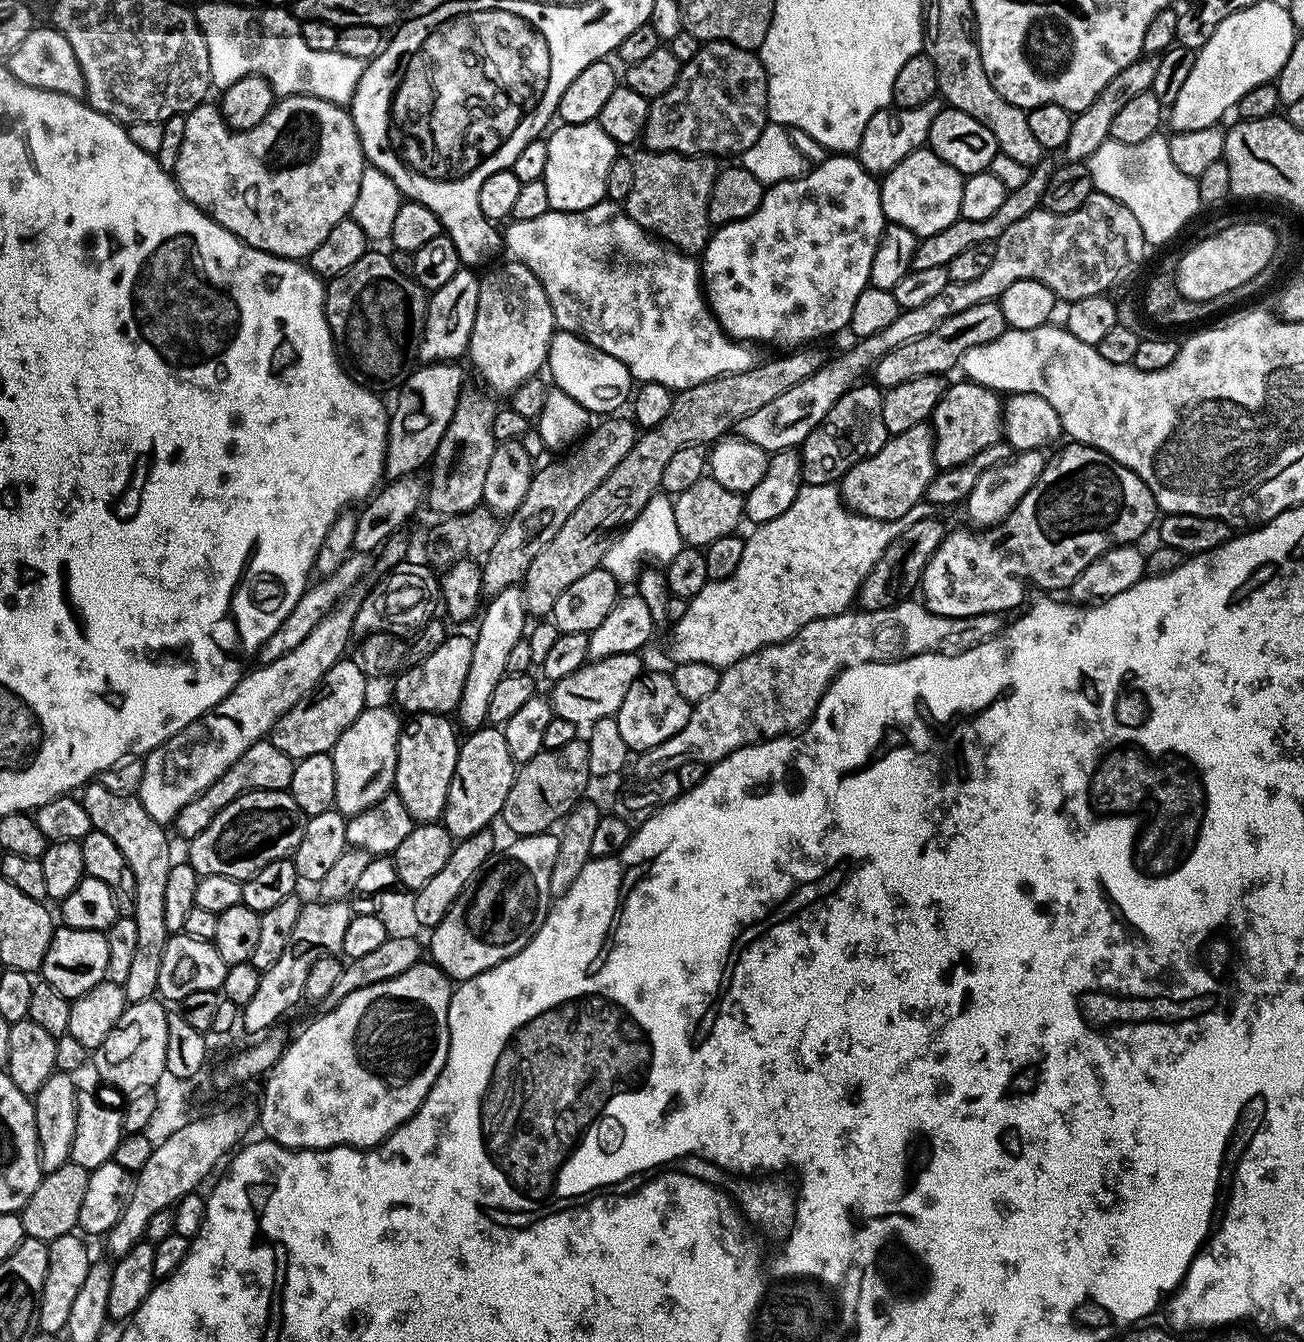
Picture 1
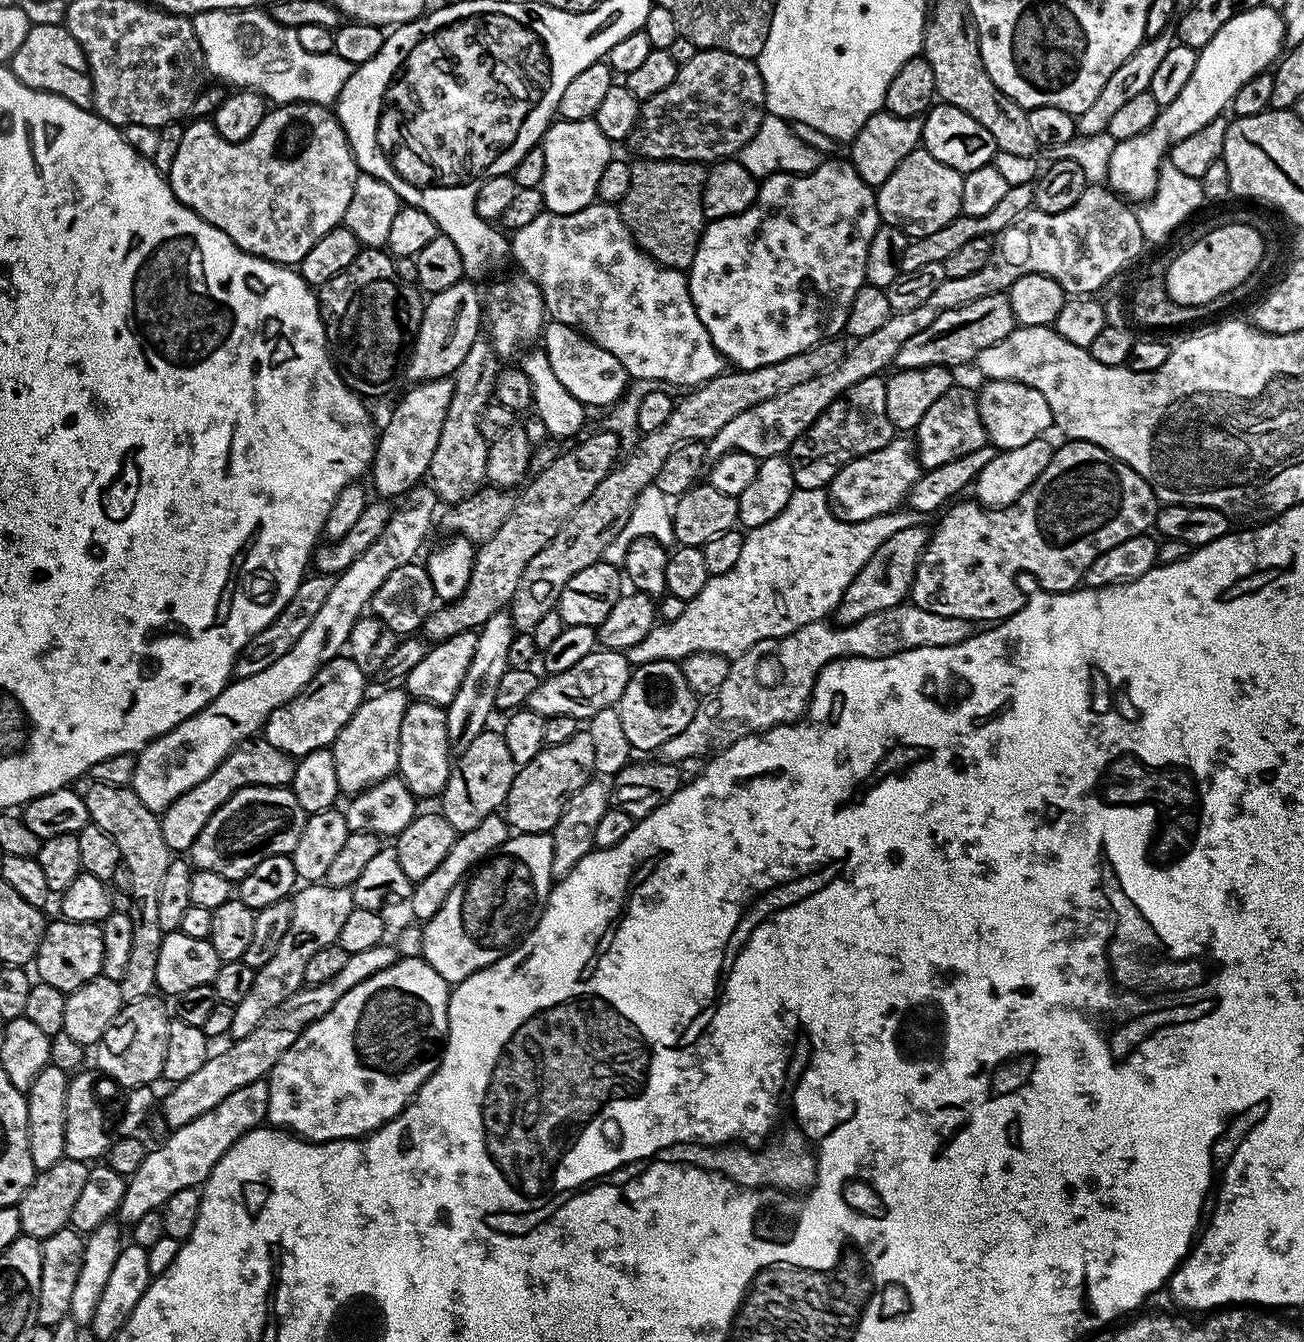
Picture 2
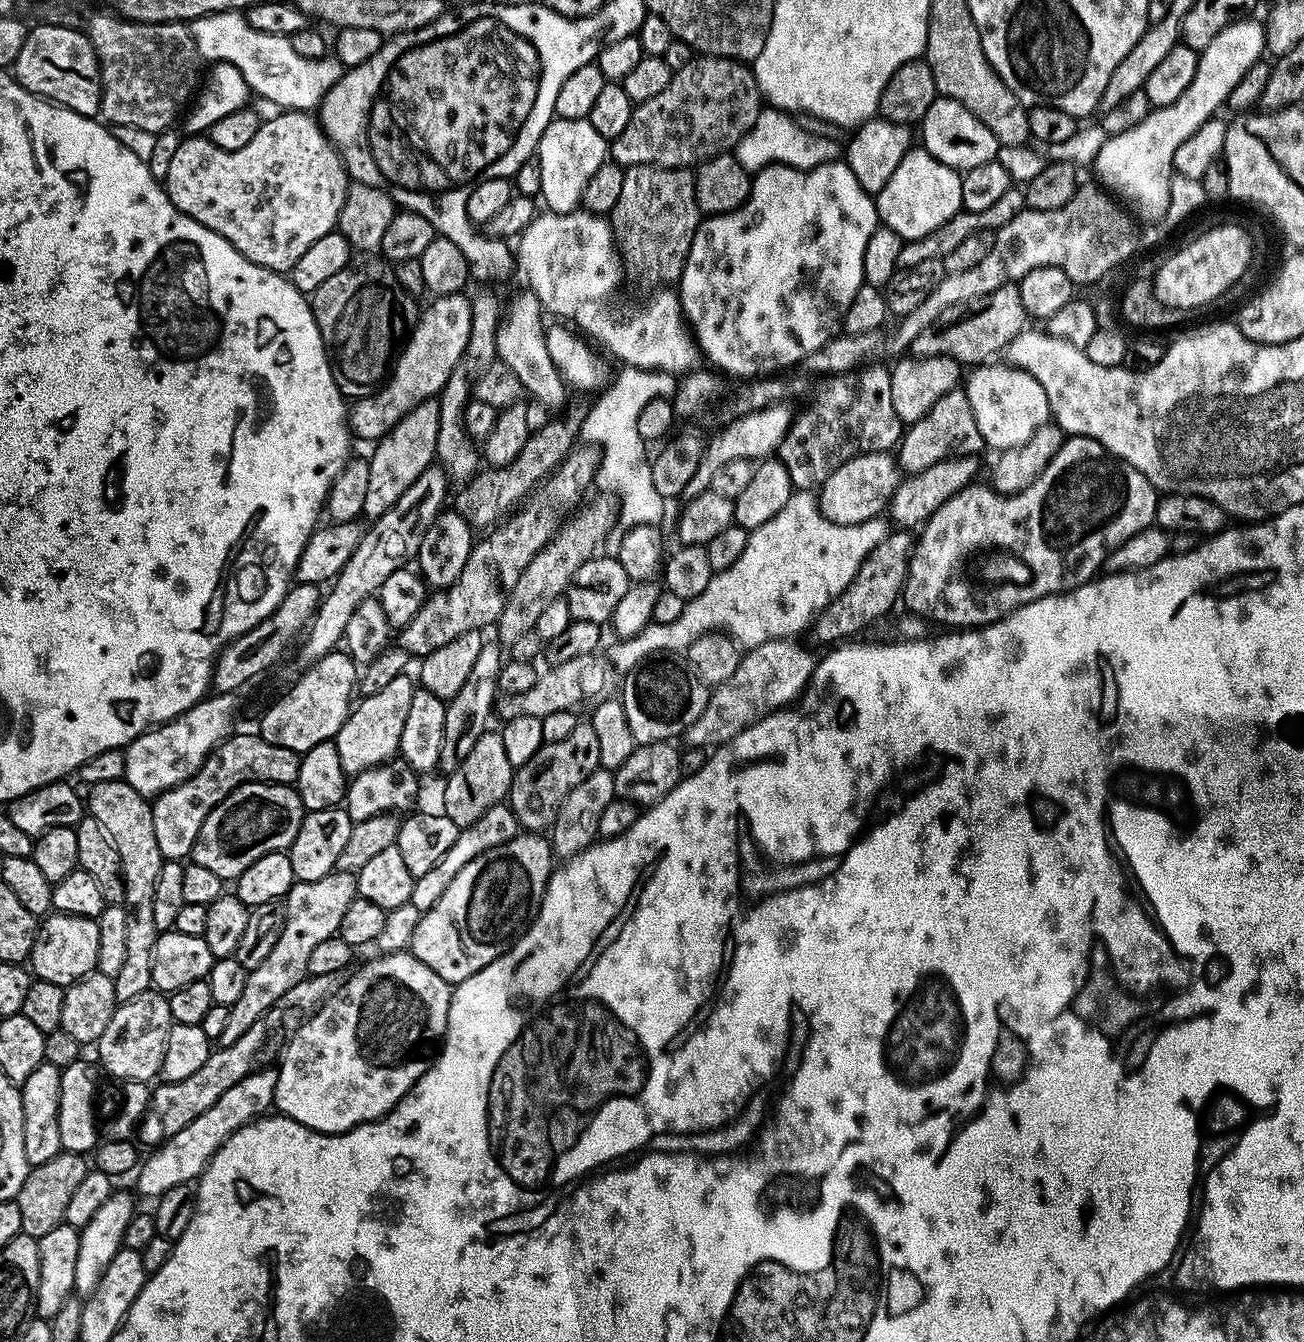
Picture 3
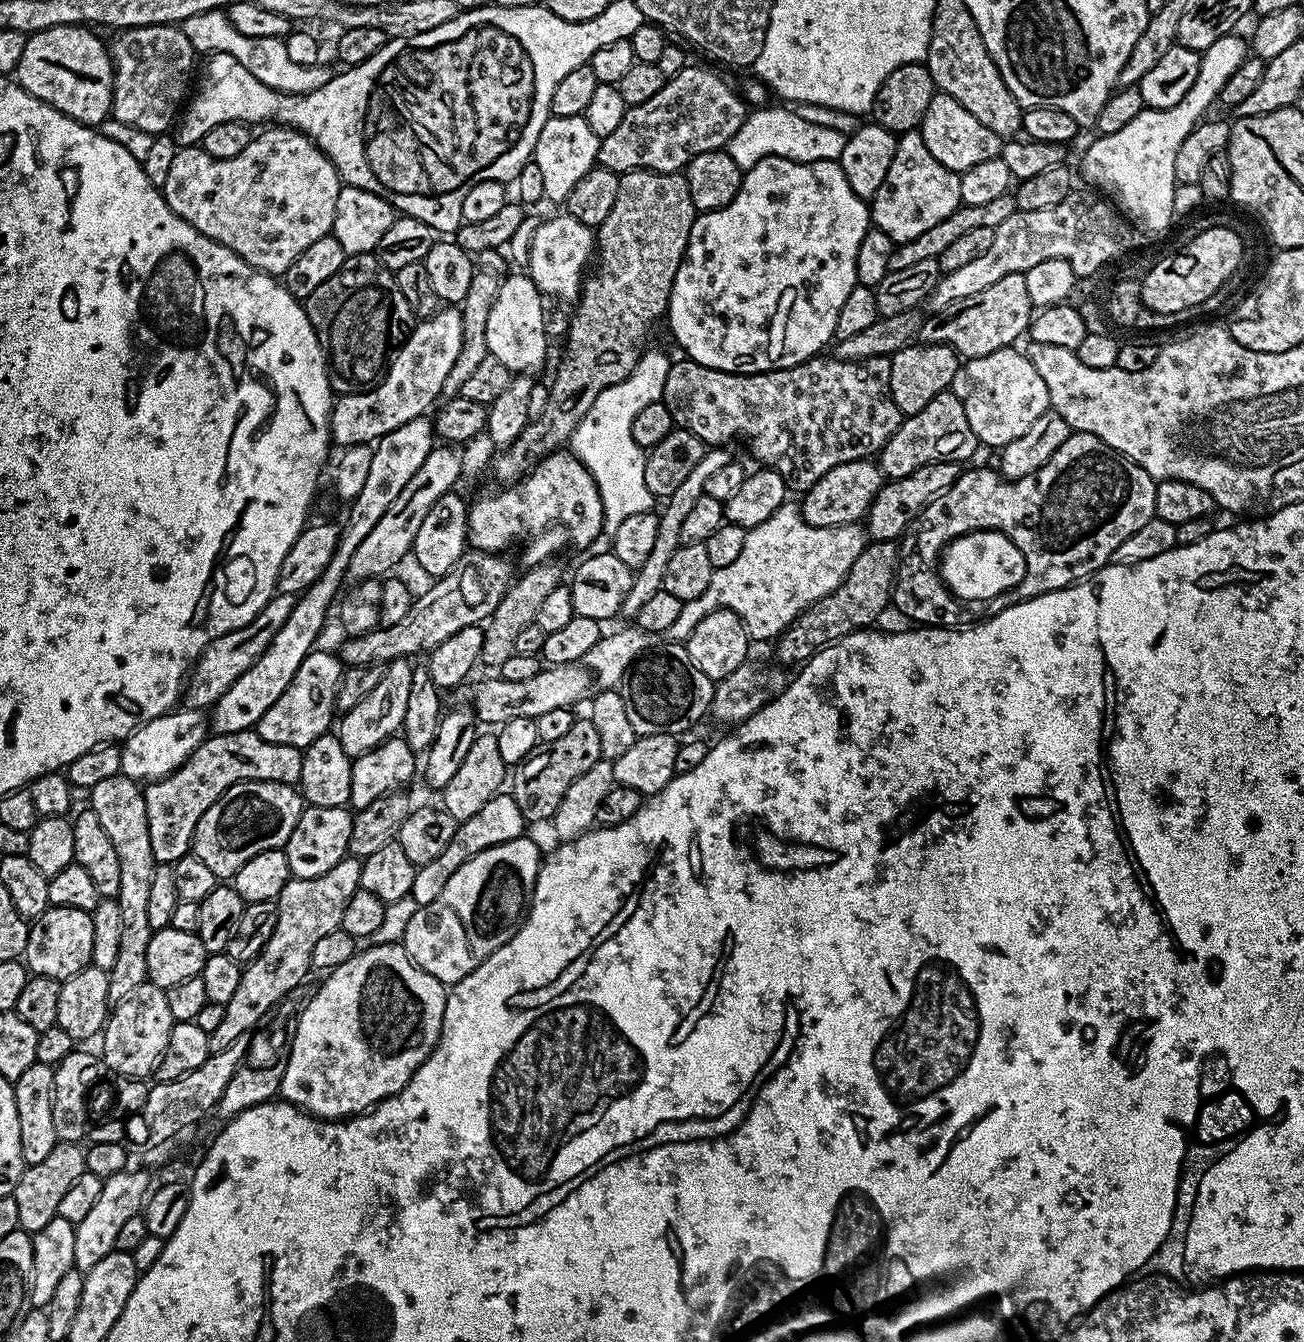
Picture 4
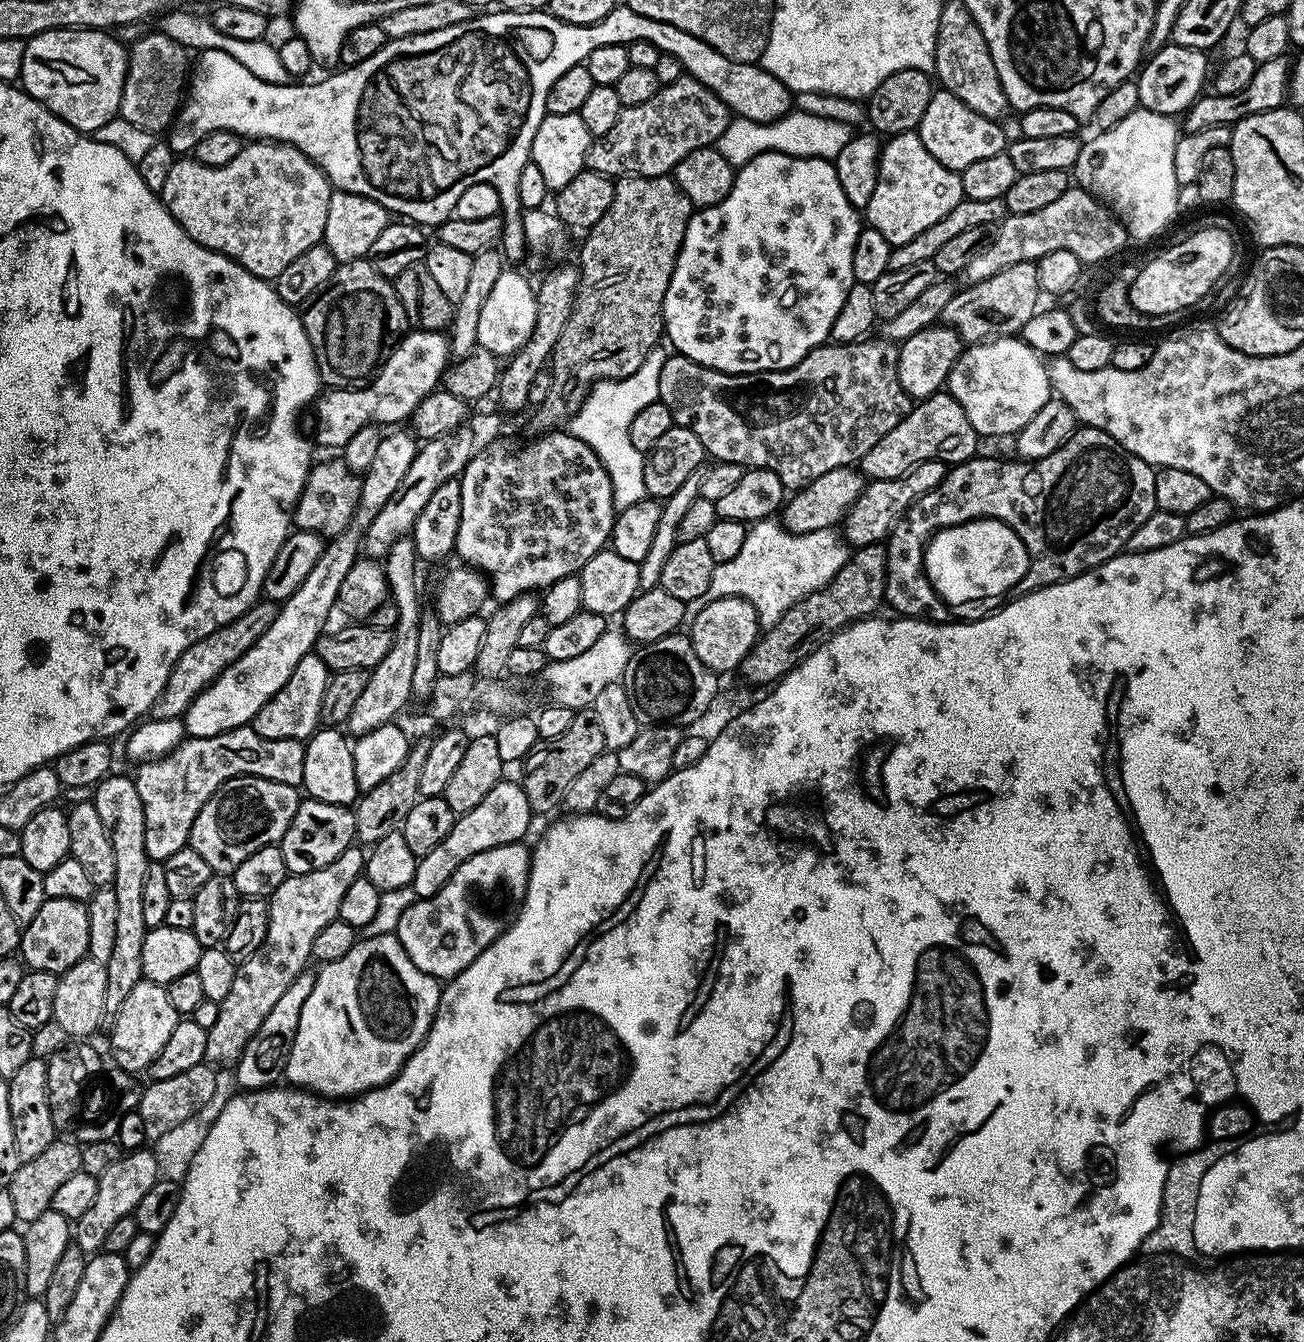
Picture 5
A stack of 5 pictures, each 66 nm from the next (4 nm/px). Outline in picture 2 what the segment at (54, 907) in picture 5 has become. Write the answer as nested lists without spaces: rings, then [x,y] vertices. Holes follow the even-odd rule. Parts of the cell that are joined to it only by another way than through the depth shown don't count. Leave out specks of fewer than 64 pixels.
[[[63,918],[45,923],[42,942],[36,951],[35,975],[39,983],[54,986],[54,990],[65,994],[86,986],[90,978],[102,973],[102,930],[98,924],[70,922]]]

